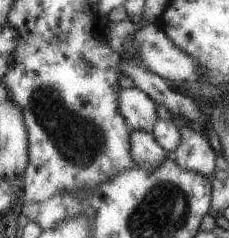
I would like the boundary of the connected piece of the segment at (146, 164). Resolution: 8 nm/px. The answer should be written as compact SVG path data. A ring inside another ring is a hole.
M131 131L130 144L131 157L136 166L146 169L148 172L159 167L168 156L172 156L171 153L155 139L152 133L146 131Z

